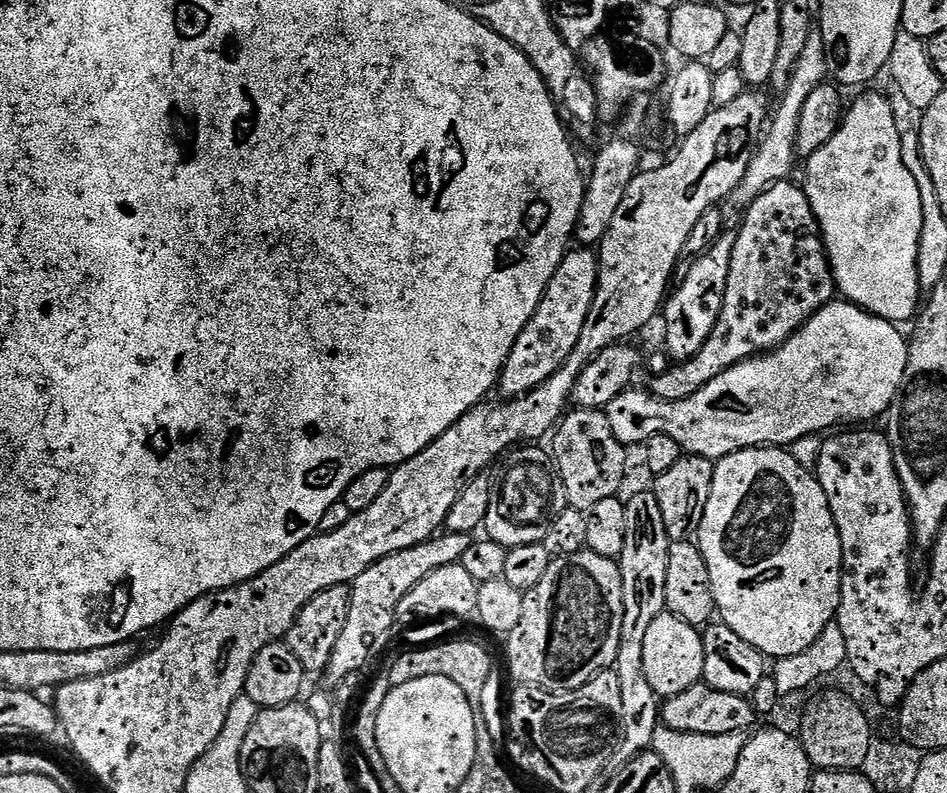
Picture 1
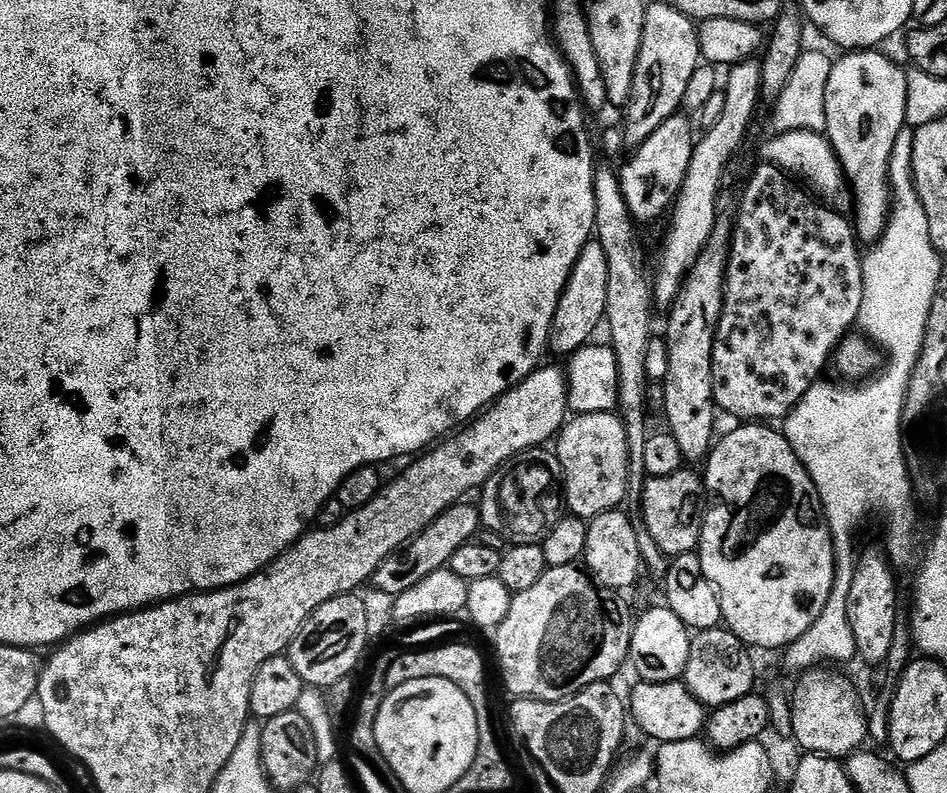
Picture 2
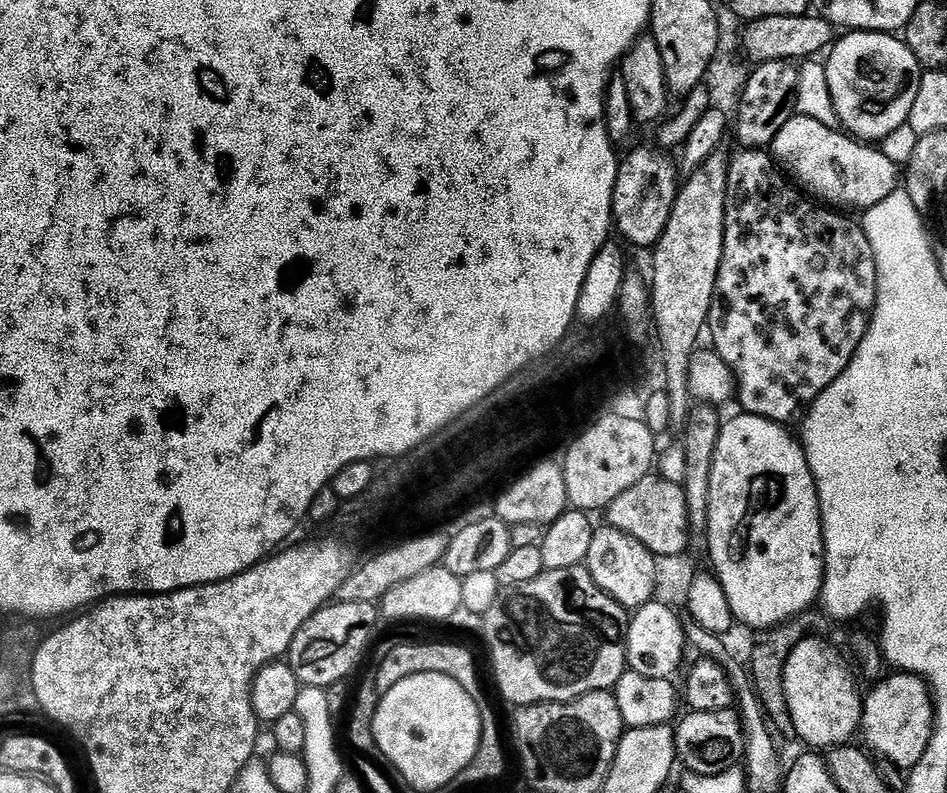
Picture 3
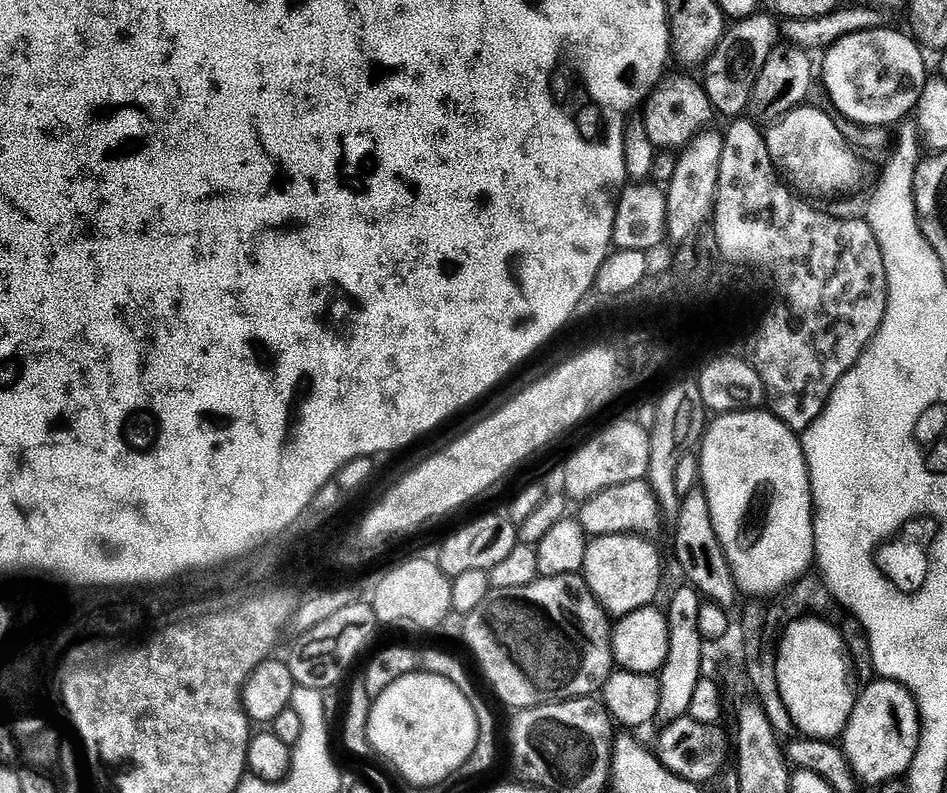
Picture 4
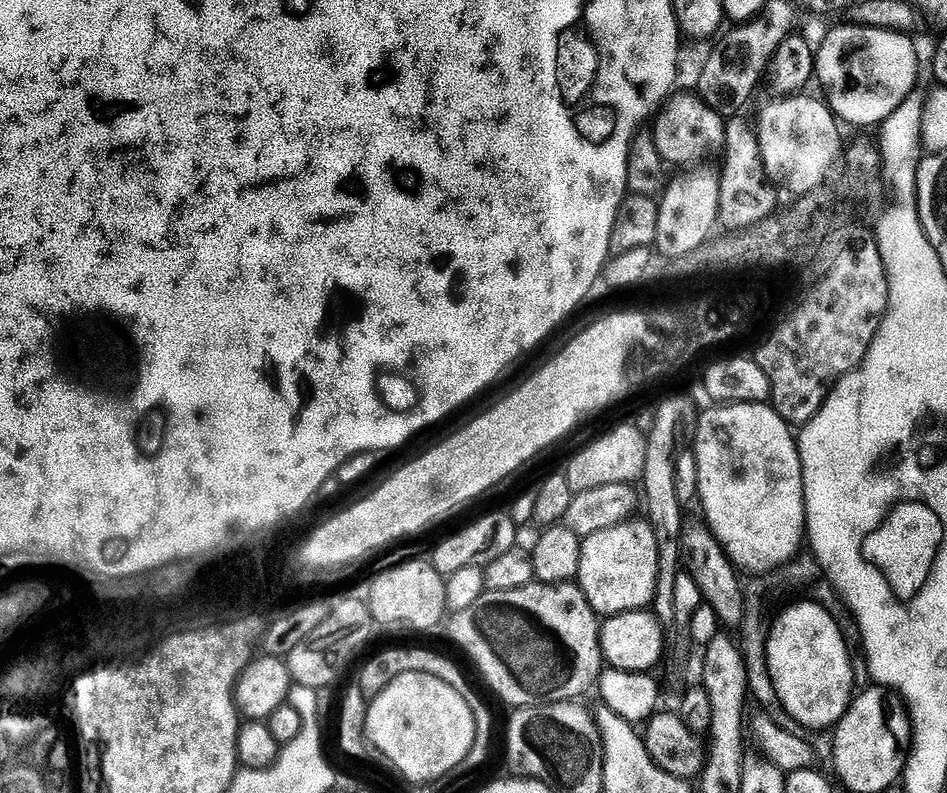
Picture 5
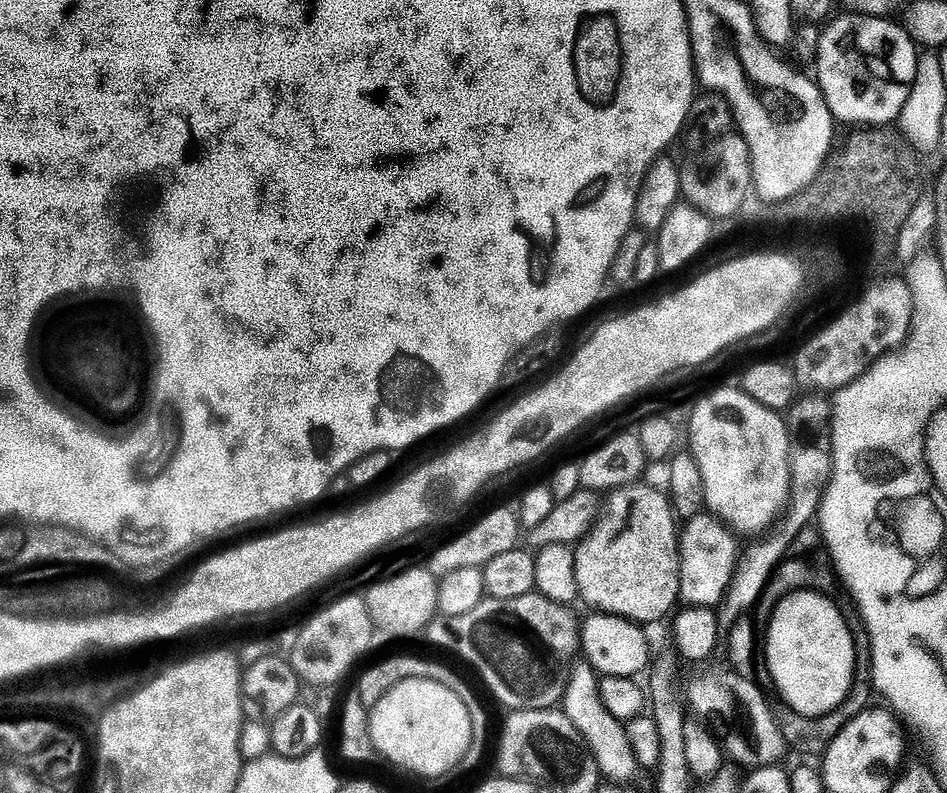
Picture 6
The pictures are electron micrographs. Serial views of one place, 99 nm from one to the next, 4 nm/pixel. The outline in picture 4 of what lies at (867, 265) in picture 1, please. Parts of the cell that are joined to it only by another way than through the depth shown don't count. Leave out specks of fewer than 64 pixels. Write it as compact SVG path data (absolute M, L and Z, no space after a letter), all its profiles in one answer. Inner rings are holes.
M881 26L869 32L855 32L842 38L823 53L824 88L832 99L832 108L842 113L847 120L867 124L879 129L882 124L896 124L903 116L911 117L920 102L920 95L930 79L928 68L924 65L925 53L911 35L895 32L892 28Z

